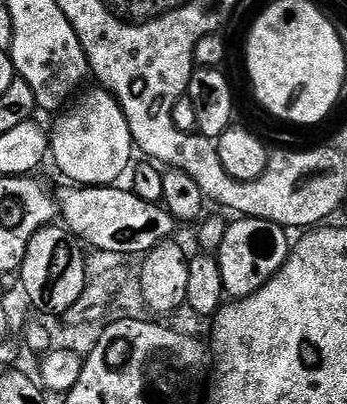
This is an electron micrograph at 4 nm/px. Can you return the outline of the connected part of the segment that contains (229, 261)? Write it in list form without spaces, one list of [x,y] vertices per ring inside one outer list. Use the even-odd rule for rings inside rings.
[[[244,216],[231,219],[226,226],[224,242],[220,242],[216,253],[225,295],[230,298],[241,298],[250,296],[253,292],[258,292],[259,289],[264,287],[286,264],[286,259],[290,256],[292,240],[289,240],[286,236],[289,236],[287,229],[282,228],[276,222],[264,222],[264,218]]]

